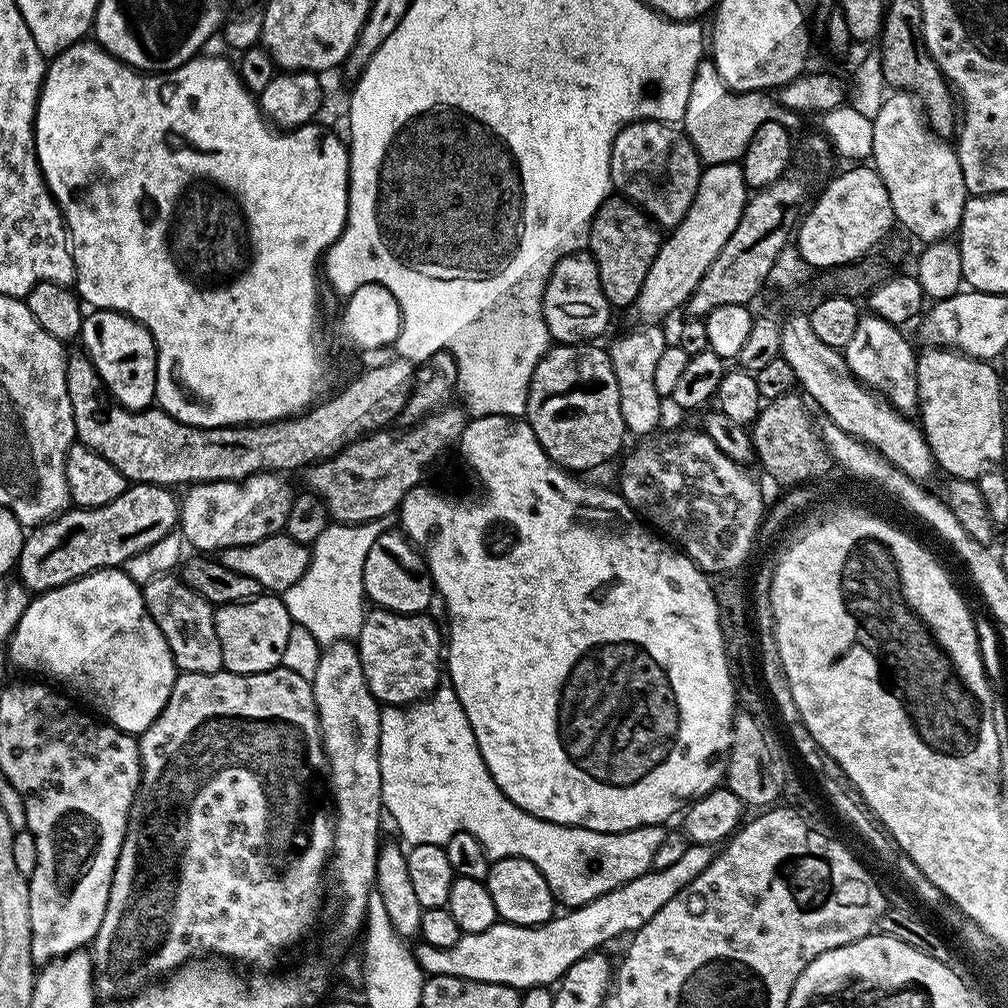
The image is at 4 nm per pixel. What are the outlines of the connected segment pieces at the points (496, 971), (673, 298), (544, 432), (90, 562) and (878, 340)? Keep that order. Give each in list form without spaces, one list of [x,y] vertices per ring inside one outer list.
[[[689,843],[686,854],[682,854],[682,858],[678,858],[678,862],[674,862],[674,866],[666,866],[666,870],[644,872],[638,878],[594,898],[590,903],[583,904],[580,908],[565,911],[563,913],[565,916],[556,914],[545,924],[535,924],[534,926],[497,922],[486,930],[471,933],[470,938],[461,938],[449,948],[439,948],[420,942],[414,948],[416,961],[420,963],[420,967],[428,976],[453,976],[474,982],[494,982],[517,990],[547,988],[561,980],[566,974],[566,970],[570,970],[570,966],[574,966],[574,962],[578,962],[578,958],[603,949],[605,947],[603,944],[607,940],[616,940],[623,932],[631,934],[637,932],[642,926],[646,926],[646,922],[650,922],[650,918],[654,918],[654,914],[658,914],[658,910],[662,910],[662,906],[666,906],[666,902],[670,902],[670,898],[674,898],[674,894],[678,894],[683,888],[690,886],[690,882],[694,882],[694,878],[698,878],[698,874],[702,874],[702,870],[706,870],[706,866],[710,866],[713,855],[713,845]]]
[[[739,163],[710,164],[701,171],[698,190],[694,194],[694,202],[690,202],[690,210],[686,210],[686,218],[682,218],[679,226],[663,237],[658,254],[646,274],[646,282],[642,282],[642,290],[634,305],[634,312],[641,316],[641,321],[659,321],[659,316],[670,315],[679,304],[680,307],[687,305],[690,294],[698,286],[698,282],[702,282],[702,274],[710,270],[710,262],[718,258],[718,250],[722,250],[722,246],[726,246],[726,241],[730,239],[730,234],[734,234],[734,226],[738,226],[742,218],[742,210],[749,195],[750,189],[744,183],[744,174]]]
[[[585,342],[549,347],[528,387],[528,425],[550,459],[576,474],[606,463],[623,446],[626,437],[618,406],[618,378],[614,378],[607,351],[596,346]]]
[[[133,483],[114,502],[101,508],[69,507],[53,520],[38,524],[24,537],[18,578],[29,593],[49,592],[100,568],[120,568],[134,554],[177,531],[180,500],[163,484]]]
[[[864,314],[861,315],[858,327],[854,330],[854,338],[850,338],[850,346],[846,346],[842,351],[852,375],[861,384],[871,388],[873,392],[887,400],[899,412],[912,414],[917,411],[920,402],[918,398],[918,378],[916,377],[916,357],[918,352],[917,349],[912,349],[911,342],[900,332],[903,331],[897,325],[886,322],[874,315]]]

